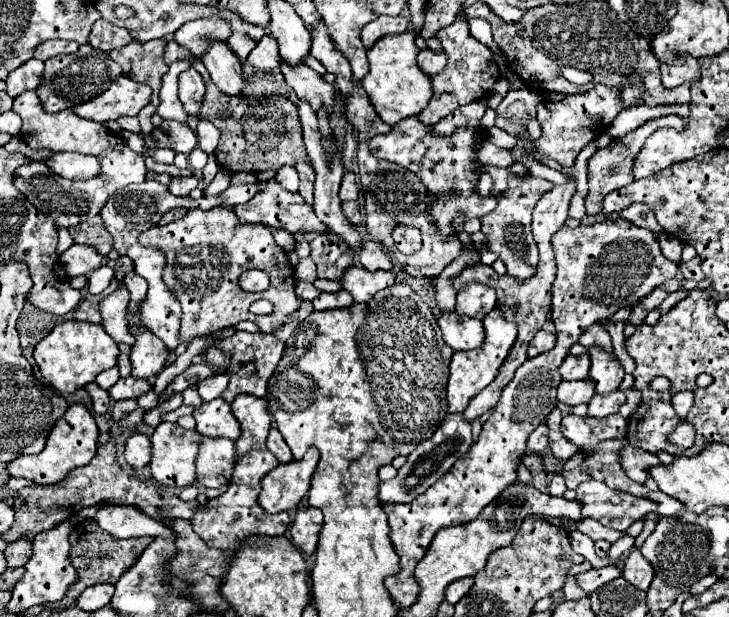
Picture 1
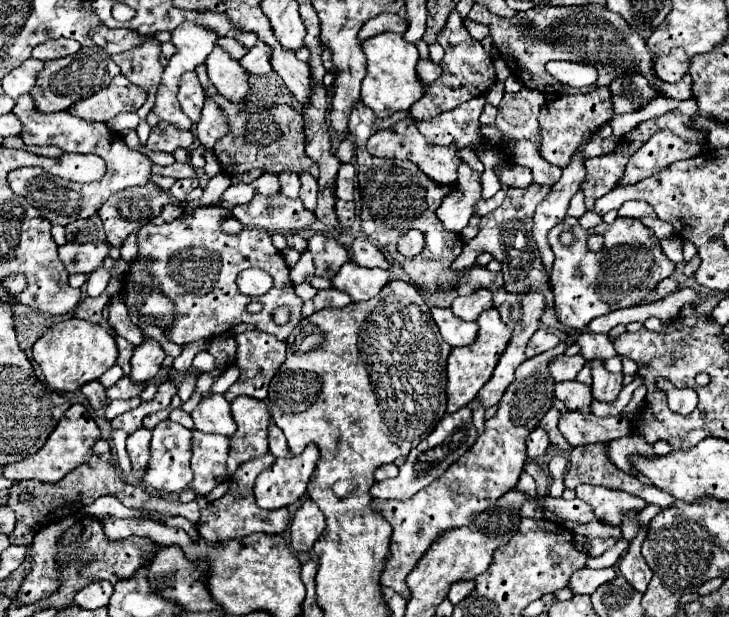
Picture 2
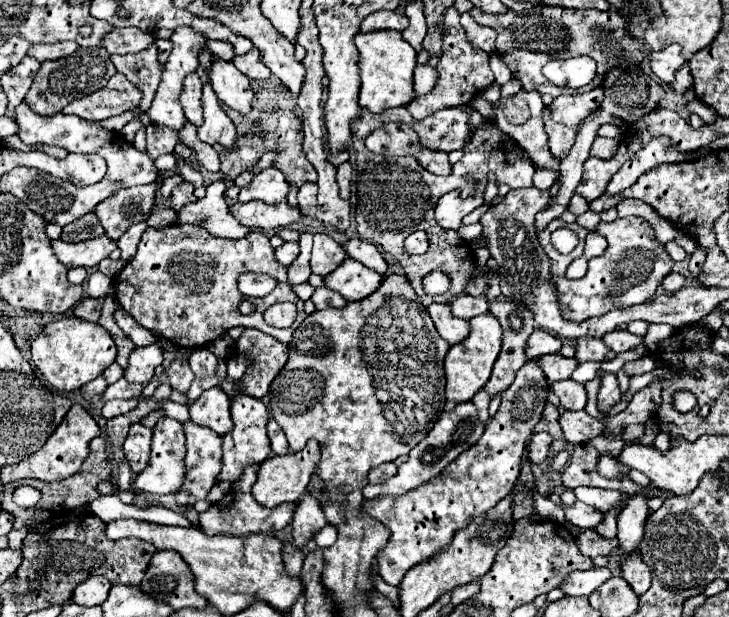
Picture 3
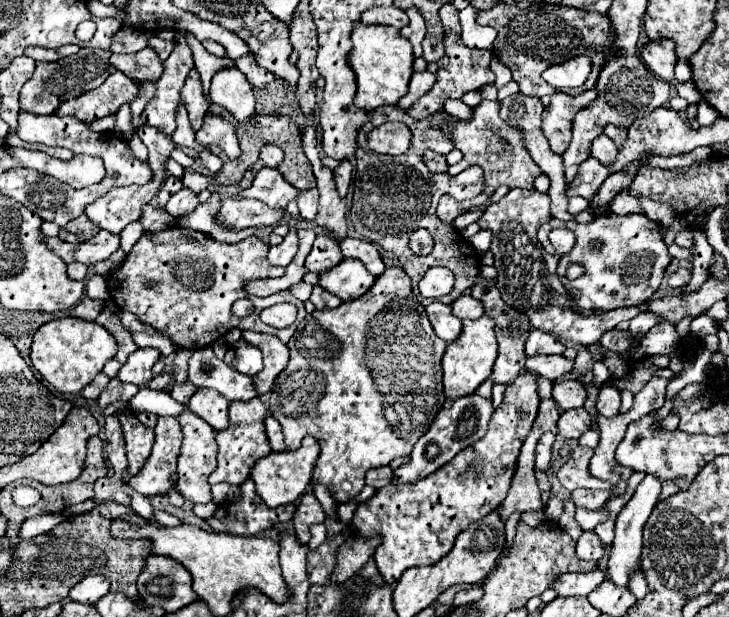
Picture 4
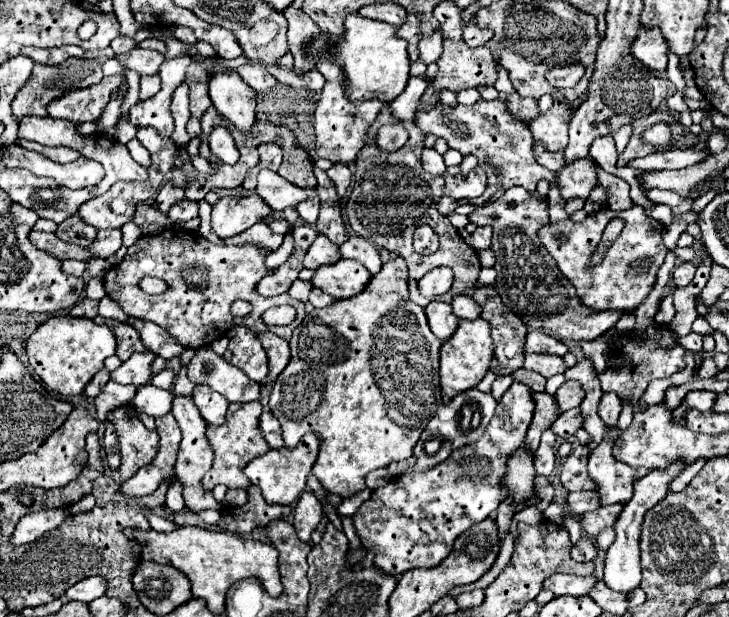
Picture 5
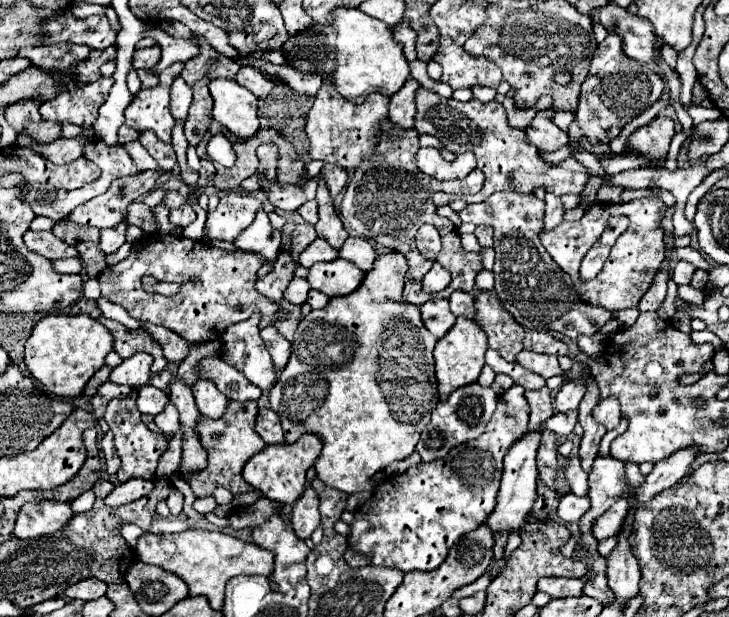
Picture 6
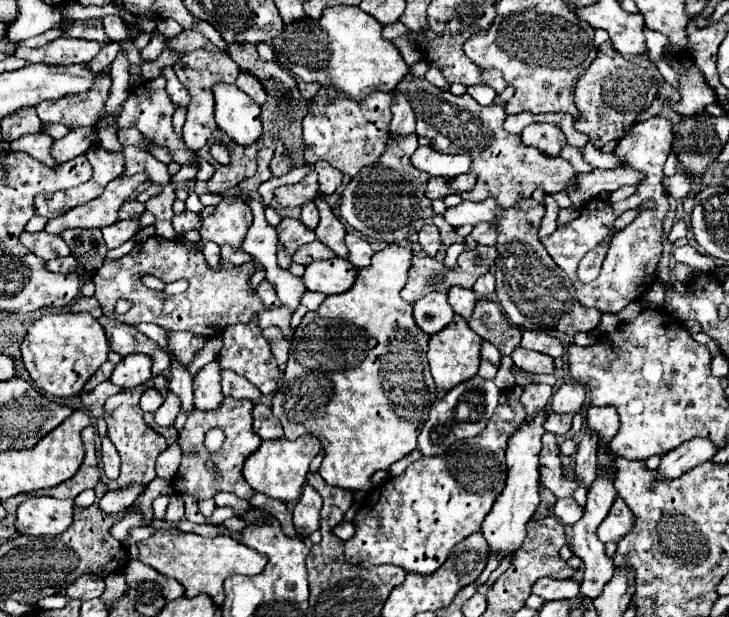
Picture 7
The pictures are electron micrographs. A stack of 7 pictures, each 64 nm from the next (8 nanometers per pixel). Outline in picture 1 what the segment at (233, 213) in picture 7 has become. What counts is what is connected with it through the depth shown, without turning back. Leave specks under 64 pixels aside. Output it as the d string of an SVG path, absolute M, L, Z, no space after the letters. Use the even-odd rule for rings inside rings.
M276 180L264 182L264 186L254 194L254 198L246 204L234 206L234 212L240 220L250 224L264 224L270 228L282 228L290 234L304 234L304 232L326 232L328 226L322 224L316 214L312 212L312 206L304 202L304 198L298 192L284 190Z

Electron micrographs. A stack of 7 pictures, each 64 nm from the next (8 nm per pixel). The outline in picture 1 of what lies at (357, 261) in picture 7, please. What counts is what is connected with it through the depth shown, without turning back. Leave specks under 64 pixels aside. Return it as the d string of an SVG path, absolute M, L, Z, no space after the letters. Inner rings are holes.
M364 242L364 248L360 250L360 264L370 272L392 268L388 254L376 242Z

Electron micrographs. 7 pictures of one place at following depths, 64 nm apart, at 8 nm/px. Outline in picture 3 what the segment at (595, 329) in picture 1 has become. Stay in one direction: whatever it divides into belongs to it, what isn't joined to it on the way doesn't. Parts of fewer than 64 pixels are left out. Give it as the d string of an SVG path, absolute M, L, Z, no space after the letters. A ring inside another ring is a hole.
M584 336L576 344L576 360L580 360L580 364L582 362L588 362L588 360L592 360L592 362L603 362L613 359L615 356L616 353L604 344L602 338Z

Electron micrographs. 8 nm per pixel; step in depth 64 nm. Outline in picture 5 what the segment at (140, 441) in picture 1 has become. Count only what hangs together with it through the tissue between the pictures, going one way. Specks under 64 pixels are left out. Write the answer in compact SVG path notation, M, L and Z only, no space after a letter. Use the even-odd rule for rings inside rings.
M116 408L108 412L108 420L116 424L116 432L120 438L120 454L122 454L122 466L118 468L118 474L122 480L128 480L134 476L144 464L152 462L152 456L156 456L156 444L158 444L158 432L148 430L136 416L134 410L128 408Z

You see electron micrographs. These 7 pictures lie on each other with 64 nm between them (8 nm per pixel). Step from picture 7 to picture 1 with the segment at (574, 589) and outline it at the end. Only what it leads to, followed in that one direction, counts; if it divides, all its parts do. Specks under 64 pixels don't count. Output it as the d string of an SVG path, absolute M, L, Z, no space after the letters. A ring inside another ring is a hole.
M604 566L604 568L592 568L588 572L578 574L578 584L580 588L584 588L586 592L594 592L596 588L604 586L606 582L618 578L622 574L622 570L618 566Z

